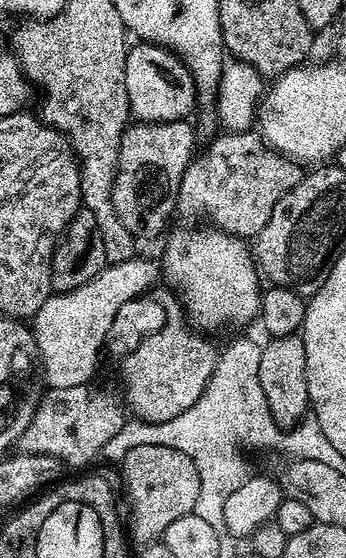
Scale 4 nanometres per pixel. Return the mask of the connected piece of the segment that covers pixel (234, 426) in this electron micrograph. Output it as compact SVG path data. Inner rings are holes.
M239 338L227 347L223 346L215 371L193 408L164 422L124 421L121 432L117 432L117 436L105 444L102 457L111 464L122 463L123 457L140 444L161 444L165 448L177 448L177 452L185 452L185 456L193 460L201 480L195 514L208 524L222 527L225 500L249 477L247 462L239 446L248 446L251 450L276 450L279 454L288 454L286 457L291 460L314 458L317 454L317 436L321 435L321 424L314 416L304 416L294 426L284 428L270 414L258 375L262 350L262 345L251 338Z

